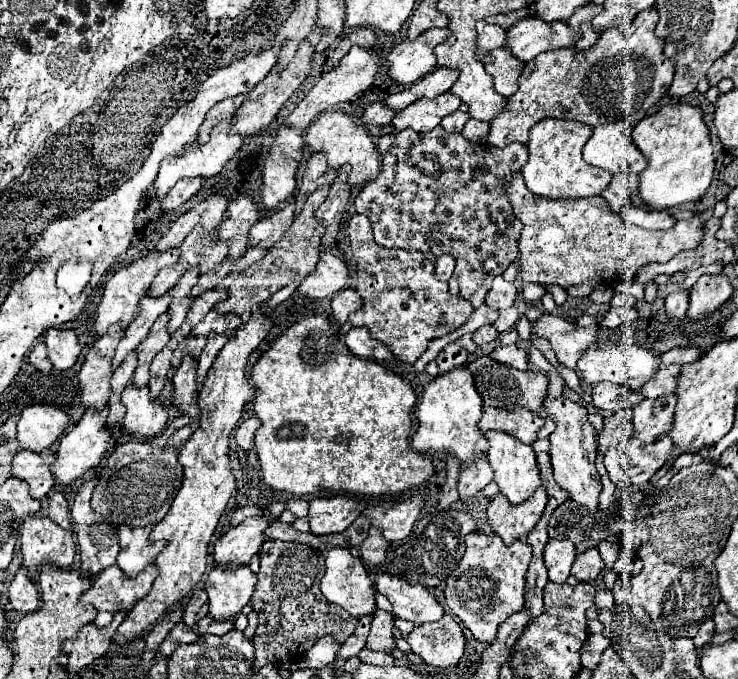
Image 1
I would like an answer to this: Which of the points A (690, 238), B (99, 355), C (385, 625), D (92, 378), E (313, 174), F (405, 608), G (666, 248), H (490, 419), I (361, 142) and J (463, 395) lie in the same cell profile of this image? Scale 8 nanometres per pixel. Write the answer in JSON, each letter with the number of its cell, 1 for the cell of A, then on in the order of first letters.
{"A":1,"B":2,"C":3,"D":2,"E":4,"F":5,"G":1,"H":6,"I":7,"J":8}

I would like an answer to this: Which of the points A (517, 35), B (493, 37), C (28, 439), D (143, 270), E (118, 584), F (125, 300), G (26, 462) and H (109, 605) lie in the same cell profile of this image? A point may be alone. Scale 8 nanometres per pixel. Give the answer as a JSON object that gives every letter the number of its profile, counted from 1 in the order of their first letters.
{"A":1,"B":2,"C":3,"D":4,"E":5,"F":4,"G":6,"H":5}

